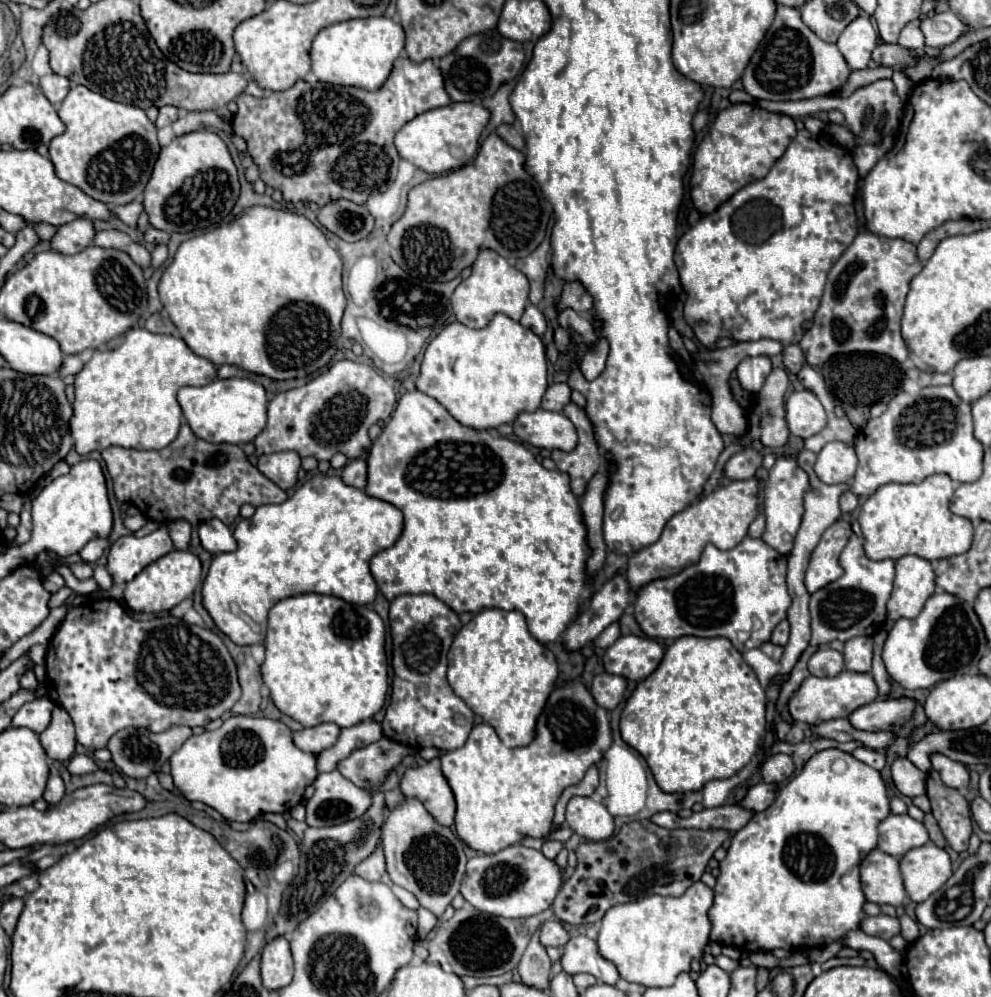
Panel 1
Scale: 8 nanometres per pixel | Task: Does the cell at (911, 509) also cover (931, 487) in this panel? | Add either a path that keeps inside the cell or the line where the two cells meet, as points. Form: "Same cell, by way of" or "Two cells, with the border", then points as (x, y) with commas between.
Same cell, by way of (923, 501)

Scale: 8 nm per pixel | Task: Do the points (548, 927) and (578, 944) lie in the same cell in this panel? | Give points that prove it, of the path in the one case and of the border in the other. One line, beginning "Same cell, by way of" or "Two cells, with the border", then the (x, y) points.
Two cells, with the border (561, 950), (564, 947), (564, 944), (566, 944), (566, 942), (568, 942), (568, 940), (571, 938), (572, 932)

